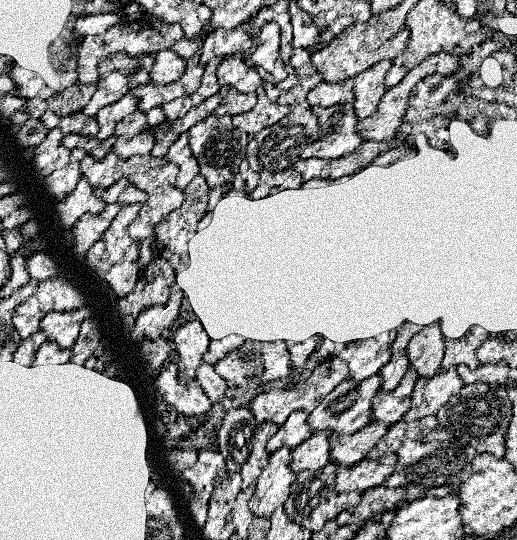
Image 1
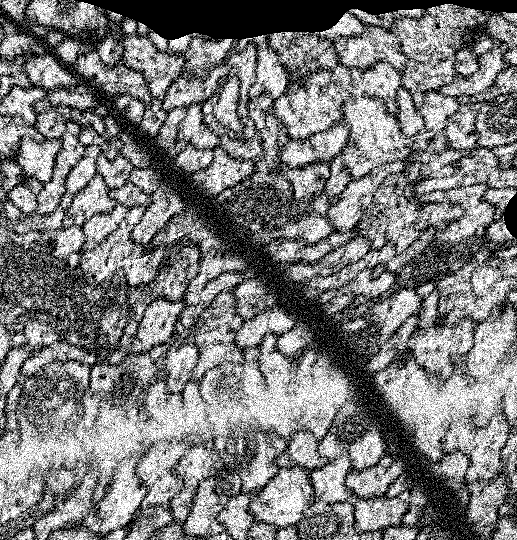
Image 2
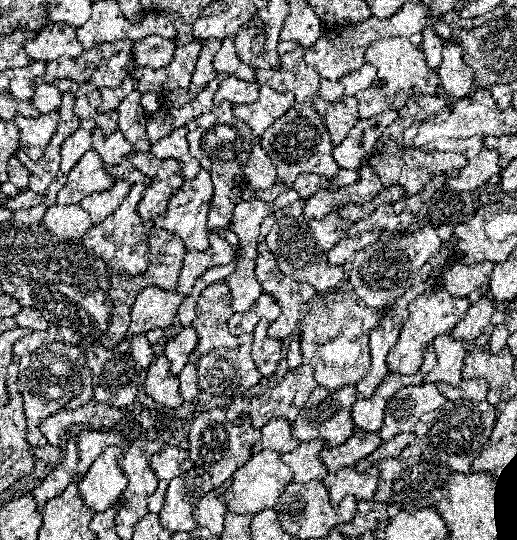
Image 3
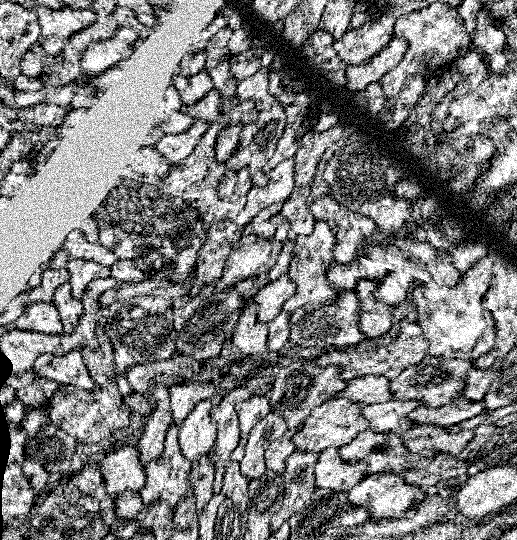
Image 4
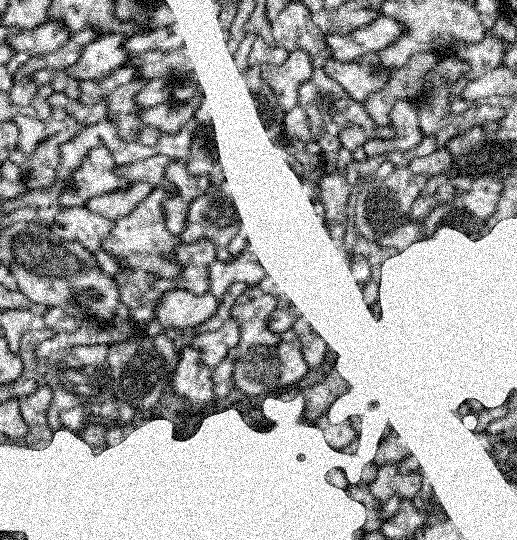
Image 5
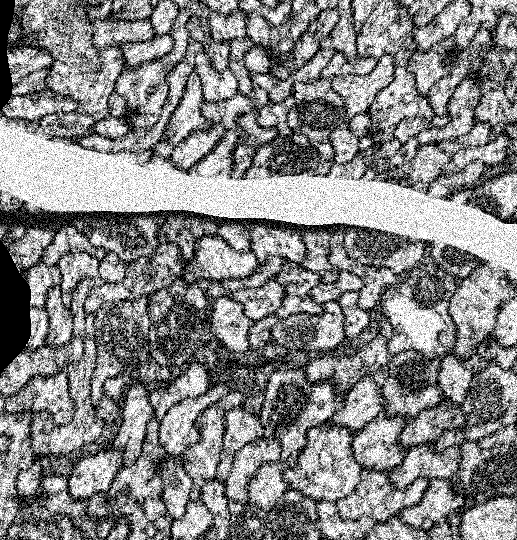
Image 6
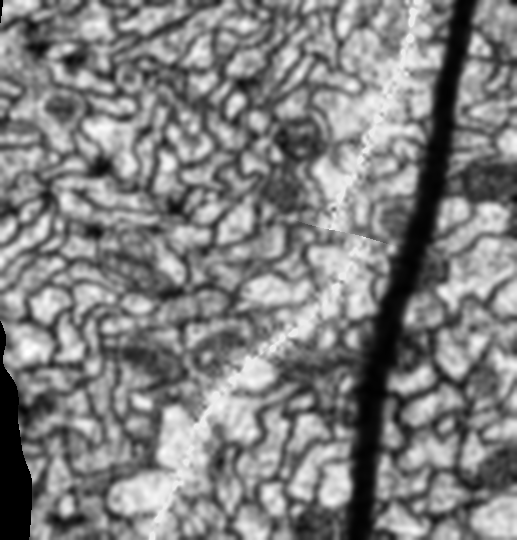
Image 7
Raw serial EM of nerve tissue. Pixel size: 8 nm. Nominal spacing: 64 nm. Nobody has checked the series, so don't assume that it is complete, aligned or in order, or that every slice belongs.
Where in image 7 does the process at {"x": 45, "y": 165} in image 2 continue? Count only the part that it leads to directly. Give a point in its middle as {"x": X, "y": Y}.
{"x": 125, "y": 105}

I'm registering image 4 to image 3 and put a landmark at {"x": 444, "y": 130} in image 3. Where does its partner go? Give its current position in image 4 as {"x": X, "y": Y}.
{"x": 476, "y": 107}

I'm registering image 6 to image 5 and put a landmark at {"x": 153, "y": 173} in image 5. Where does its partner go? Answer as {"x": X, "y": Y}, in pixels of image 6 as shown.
{"x": 228, "y": 117}

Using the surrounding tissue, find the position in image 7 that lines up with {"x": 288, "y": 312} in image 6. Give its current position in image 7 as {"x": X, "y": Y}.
{"x": 352, "y": 314}

